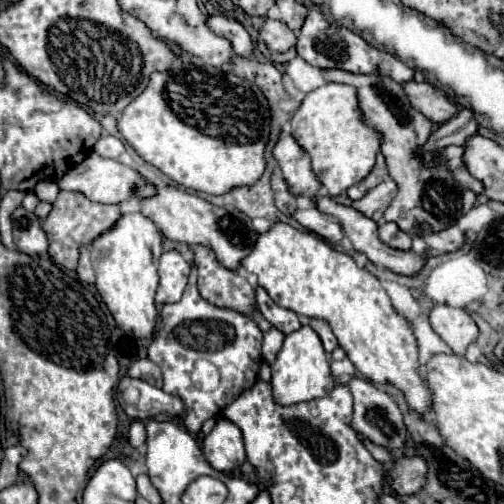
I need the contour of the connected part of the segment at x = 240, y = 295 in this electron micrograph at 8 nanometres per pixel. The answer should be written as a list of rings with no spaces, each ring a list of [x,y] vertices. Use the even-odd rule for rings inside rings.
[[[193,246],[193,264],[199,270],[199,292],[207,302],[253,314],[263,332],[271,328],[271,324],[253,310],[253,286],[237,270],[221,266],[209,246]]]

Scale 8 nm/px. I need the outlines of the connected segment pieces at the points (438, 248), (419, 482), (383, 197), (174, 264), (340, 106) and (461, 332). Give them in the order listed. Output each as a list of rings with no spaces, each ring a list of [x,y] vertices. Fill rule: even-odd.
[[[449,226],[447,230],[441,230],[441,232],[423,230],[421,238],[427,242],[427,246],[433,252],[439,252],[439,254],[457,252],[465,244],[465,232],[459,226]]]
[[[397,458],[391,484],[397,494],[415,494],[425,484],[425,474],[429,474],[429,464],[425,458]]]
[[[385,180],[379,186],[375,186],[373,190],[369,190],[361,200],[353,202],[353,208],[361,214],[365,214],[367,218],[379,222],[383,218],[383,212],[387,210],[387,206],[393,202],[397,194],[397,186],[393,180]]]
[[[175,250],[163,252],[161,260],[159,260],[159,288],[157,288],[157,296],[155,302],[157,304],[167,304],[167,302],[177,302],[187,286],[187,278],[189,278],[189,262]]]
[[[327,82],[309,92],[291,118],[293,138],[309,152],[311,168],[331,196],[343,194],[349,186],[361,182],[375,166],[375,156],[381,150],[381,132],[367,126],[363,120],[357,90],[347,84]]]
[[[445,304],[433,306],[429,322],[433,330],[441,336],[441,340],[459,356],[463,356],[467,346],[479,336],[477,324],[463,308],[453,308]]]

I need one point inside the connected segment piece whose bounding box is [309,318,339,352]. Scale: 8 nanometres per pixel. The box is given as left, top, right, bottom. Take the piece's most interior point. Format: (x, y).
(321, 327)

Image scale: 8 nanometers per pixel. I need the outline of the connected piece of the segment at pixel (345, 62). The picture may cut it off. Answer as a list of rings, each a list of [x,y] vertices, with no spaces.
[[[309,6],[309,14],[305,18],[303,28],[299,30],[299,38],[297,38],[297,54],[311,66],[319,68],[319,70],[345,70],[345,72],[353,72],[353,74],[371,74],[371,72],[379,72],[379,74],[387,74],[393,80],[397,80],[399,84],[403,82],[411,82],[415,70],[409,68],[401,58],[397,58],[391,52],[383,52],[373,48],[371,44],[367,44],[363,40],[361,34],[351,32],[345,26],[333,24],[325,18],[325,14],[319,10],[319,6]]]

